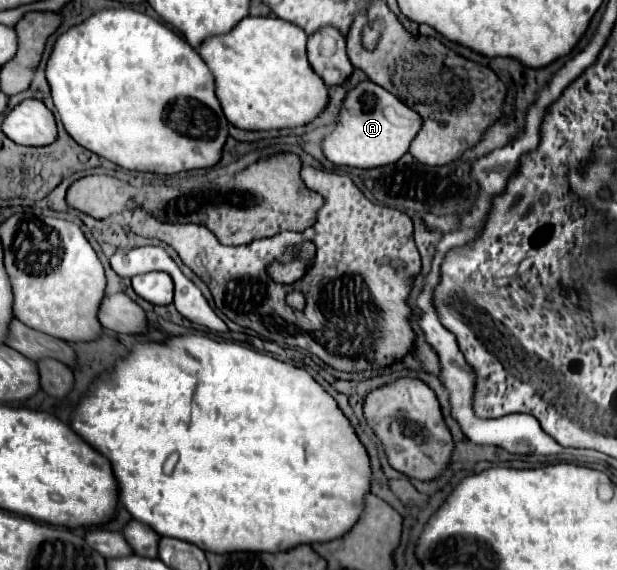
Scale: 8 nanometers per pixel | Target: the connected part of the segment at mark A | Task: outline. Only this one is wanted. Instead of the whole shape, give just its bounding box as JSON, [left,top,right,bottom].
[321,80,421,168]

